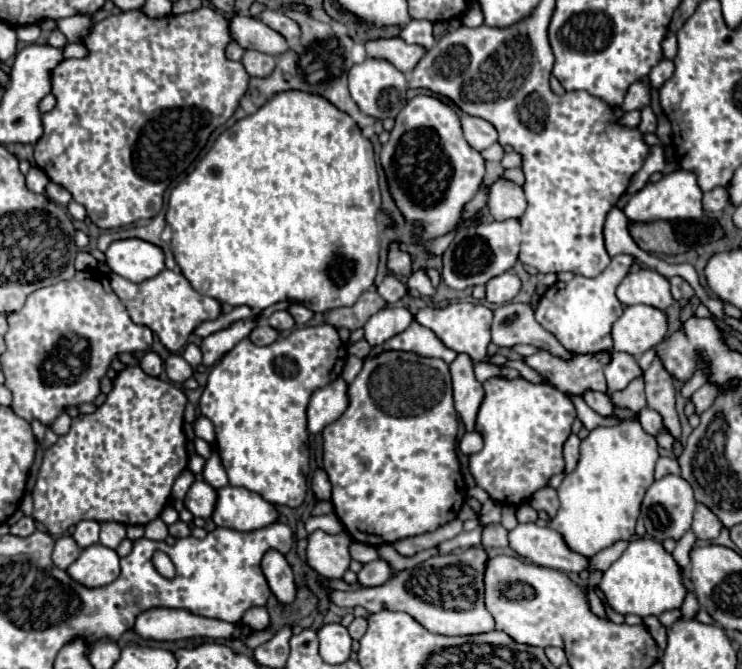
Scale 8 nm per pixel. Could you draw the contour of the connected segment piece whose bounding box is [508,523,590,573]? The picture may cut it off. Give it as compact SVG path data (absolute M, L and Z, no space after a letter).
M536 523L518 525L508 533L510 547L524 559L530 559L536 565L560 569L560 571L574 571L582 573L590 569L590 559L578 555L572 551L564 537L550 529L550 527L538 527Z

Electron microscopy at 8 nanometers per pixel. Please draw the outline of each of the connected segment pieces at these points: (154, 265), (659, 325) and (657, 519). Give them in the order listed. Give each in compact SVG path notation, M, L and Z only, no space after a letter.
M118 239L106 249L106 263L112 273L132 283L142 283L164 269L164 251L142 239Z
M630 305L612 327L614 351L640 357L666 337L668 315L650 305Z
M666 475L664 479L654 481L648 487L646 497L642 501L642 519L644 519L644 525L646 525L646 533L660 543L668 537L678 541L692 525L694 507L696 507L696 499L694 499L692 487L680 475Z

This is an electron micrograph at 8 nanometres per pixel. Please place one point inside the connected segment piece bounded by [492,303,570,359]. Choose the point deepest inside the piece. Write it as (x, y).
(514, 323)

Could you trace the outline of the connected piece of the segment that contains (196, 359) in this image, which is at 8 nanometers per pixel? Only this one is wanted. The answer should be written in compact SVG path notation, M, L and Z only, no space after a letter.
M186 345L182 357L184 357L192 367L198 367L198 365L202 363L202 351L200 351L198 345Z

